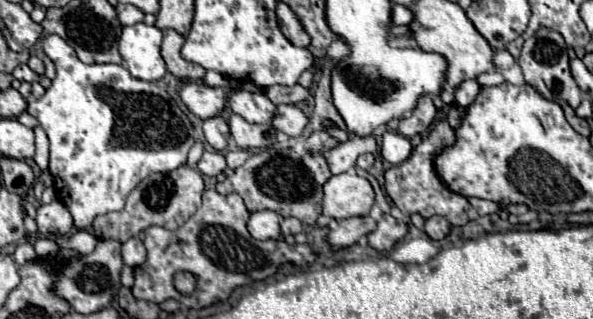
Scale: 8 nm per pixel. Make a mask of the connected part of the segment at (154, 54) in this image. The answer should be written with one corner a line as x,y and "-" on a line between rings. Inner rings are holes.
145,22
123,28
119,38
119,52
135,78
153,82
165,76
167,68
163,56
159,54
161,40
163,32
157,26
147,26

